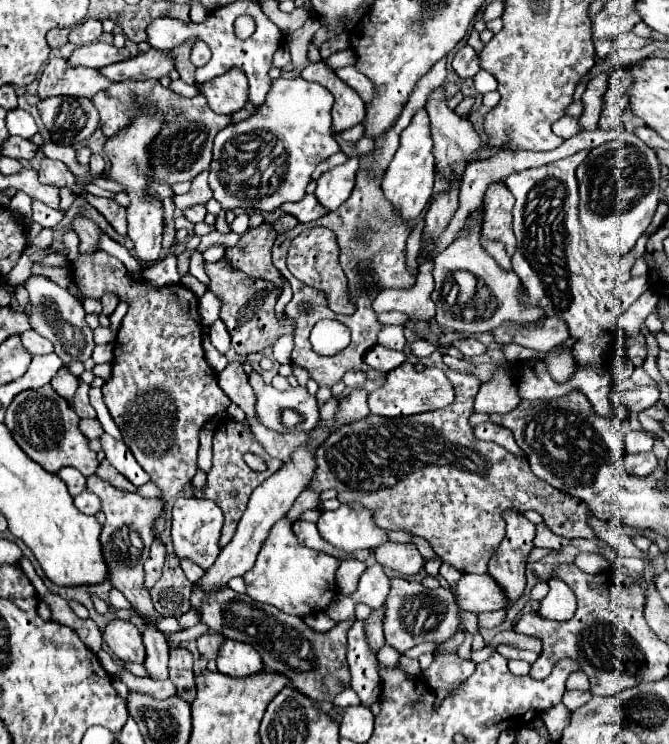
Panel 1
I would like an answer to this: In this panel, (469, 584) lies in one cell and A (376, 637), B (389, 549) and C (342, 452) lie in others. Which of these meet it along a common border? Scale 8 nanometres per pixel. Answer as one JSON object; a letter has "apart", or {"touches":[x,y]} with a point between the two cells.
{"A":"apart","B":"apart","C":{"touches":[475,573]}}

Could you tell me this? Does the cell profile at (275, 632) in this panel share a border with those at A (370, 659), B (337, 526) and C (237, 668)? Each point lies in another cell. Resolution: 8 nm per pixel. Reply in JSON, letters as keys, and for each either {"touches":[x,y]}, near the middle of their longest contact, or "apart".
{"A":{"touches":[346,654]},"B":"apart","C":{"touches":[252,647]}}

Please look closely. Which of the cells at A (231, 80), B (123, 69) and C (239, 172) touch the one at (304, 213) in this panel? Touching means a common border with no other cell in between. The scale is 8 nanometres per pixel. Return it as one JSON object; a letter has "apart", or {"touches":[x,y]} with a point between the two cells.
{"A":"apart","B":"apart","C":{"touches":[293,201]}}

